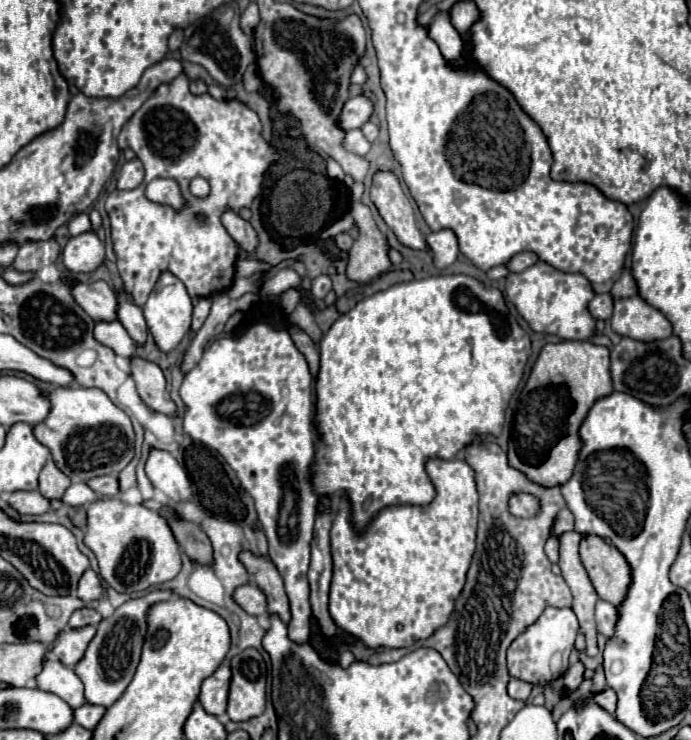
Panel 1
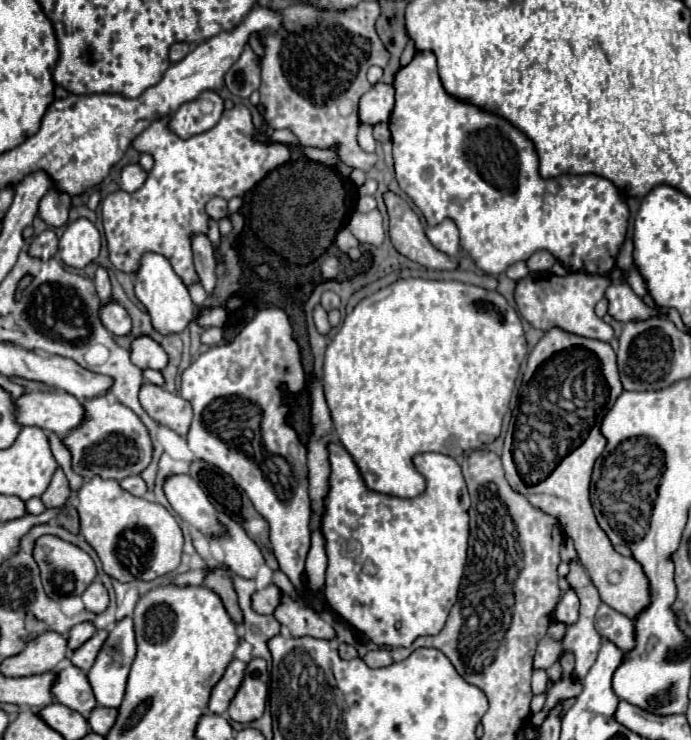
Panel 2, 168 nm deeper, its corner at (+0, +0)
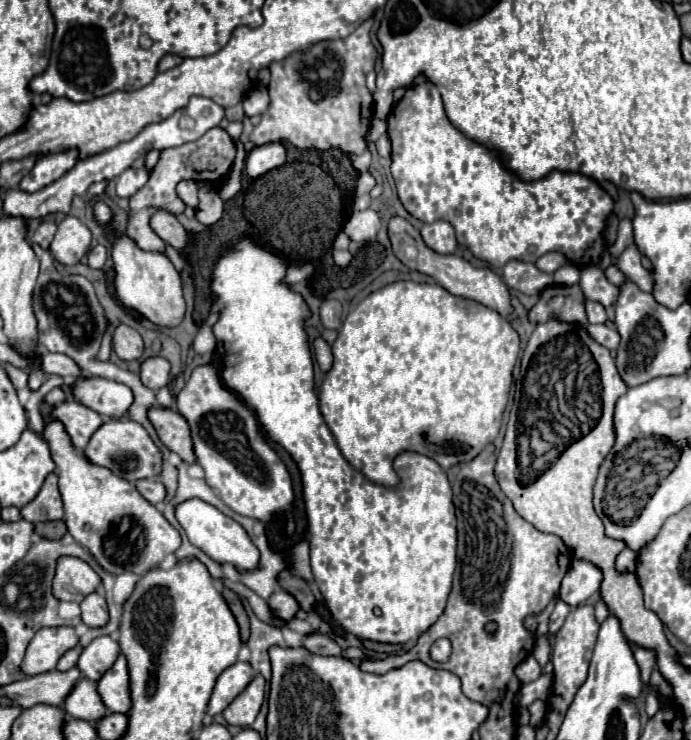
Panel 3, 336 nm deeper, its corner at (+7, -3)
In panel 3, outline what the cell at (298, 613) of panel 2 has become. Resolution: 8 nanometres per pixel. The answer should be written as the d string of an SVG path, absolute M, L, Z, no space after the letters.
M310 635L304 639L304 647L312 653L318 653L318 655L334 655L334 657L340 657L344 651L338 647L336 641L332 641L328 635Z

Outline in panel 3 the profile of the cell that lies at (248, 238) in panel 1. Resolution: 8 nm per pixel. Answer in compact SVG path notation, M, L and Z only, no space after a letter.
M180 181L180 185L176 187L176 193L188 207L198 205L198 185L196 185L196 181Z

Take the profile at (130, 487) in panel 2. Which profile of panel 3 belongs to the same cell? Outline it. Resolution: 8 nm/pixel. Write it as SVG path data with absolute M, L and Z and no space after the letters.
M140 479L136 481L138 491L144 499L148 499L152 505L158 505L166 499L166 487L158 479Z

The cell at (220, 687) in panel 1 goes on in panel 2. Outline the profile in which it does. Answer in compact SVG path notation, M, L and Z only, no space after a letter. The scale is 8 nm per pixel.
M231 660L231 664L227 666L223 678L213 686L211 690L211 700L209 700L209 710L213 714L225 714L231 698L235 696L241 680L243 680L243 672L245 672L245 662L241 660Z

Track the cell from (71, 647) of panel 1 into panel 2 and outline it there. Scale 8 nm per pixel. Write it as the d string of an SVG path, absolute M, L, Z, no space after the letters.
M97 630L97 634L93 638L89 638L83 646L79 646L79 650L73 650L69 654L69 660L73 662L73 666L77 666L83 672L87 672L91 668L91 664L95 662L95 656L97 656L101 644L105 642L105 638L107 638L107 632L105 630Z

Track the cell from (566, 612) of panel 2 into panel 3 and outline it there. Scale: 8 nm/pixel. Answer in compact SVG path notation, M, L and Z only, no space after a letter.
M574 559L560 589L560 599L572 607L578 607L600 589L602 573L590 561Z

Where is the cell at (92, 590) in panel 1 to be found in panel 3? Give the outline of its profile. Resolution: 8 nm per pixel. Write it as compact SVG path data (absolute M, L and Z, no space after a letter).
M92 593L88 595L82 603L82 621L88 627L104 627L108 623L108 607L106 607L106 599L100 593Z

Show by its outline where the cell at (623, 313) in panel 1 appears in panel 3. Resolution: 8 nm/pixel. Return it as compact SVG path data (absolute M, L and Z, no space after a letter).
M584 267L580 271L580 283L582 287L582 293L588 301L598 301L602 303L604 307L616 303L616 297L618 297L618 287L612 285L606 277L604 277L604 271L598 269L598 267Z

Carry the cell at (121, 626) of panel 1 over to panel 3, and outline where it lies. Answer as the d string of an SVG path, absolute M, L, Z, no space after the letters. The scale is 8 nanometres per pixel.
M120 655L112 665L112 669L108 669L104 677L98 681L98 693L102 695L104 705L112 713L130 711L132 699L130 699L130 681L128 681L128 667L124 655Z

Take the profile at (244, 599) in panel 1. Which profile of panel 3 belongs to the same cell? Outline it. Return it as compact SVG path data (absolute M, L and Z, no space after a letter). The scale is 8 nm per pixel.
M276 589L276 591L272 593L272 597L268 599L268 605L270 605L272 613L274 613L276 617L284 619L284 621L292 619L292 617L298 613L298 609L300 609L298 601L296 601L288 591L284 591L284 589Z

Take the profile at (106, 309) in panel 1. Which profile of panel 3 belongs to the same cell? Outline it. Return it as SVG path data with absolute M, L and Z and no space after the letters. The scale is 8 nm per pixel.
M120 325L114 331L114 351L122 361L134 361L142 357L144 341L136 329Z

